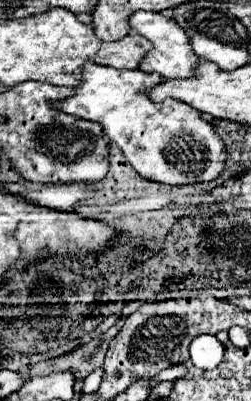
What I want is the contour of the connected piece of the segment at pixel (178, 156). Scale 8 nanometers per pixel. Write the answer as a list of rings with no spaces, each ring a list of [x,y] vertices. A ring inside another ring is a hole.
[[[84,63],[82,67],[82,79],[74,87],[74,95],[62,99],[62,101],[52,101],[52,107],[58,111],[64,111],[68,115],[76,115],[80,119],[96,121],[102,125],[104,137],[108,137],[110,143],[118,145],[128,159],[128,163],[144,177],[150,181],[160,181],[168,185],[184,185],[184,183],[198,183],[198,181],[212,181],[218,177],[220,171],[224,171],[224,143],[222,139],[216,137],[212,123],[202,119],[200,113],[182,101],[176,99],[164,99],[162,103],[150,101],[142,89],[160,83],[160,75],[150,75],[138,69],[112,69],[96,63]]]

